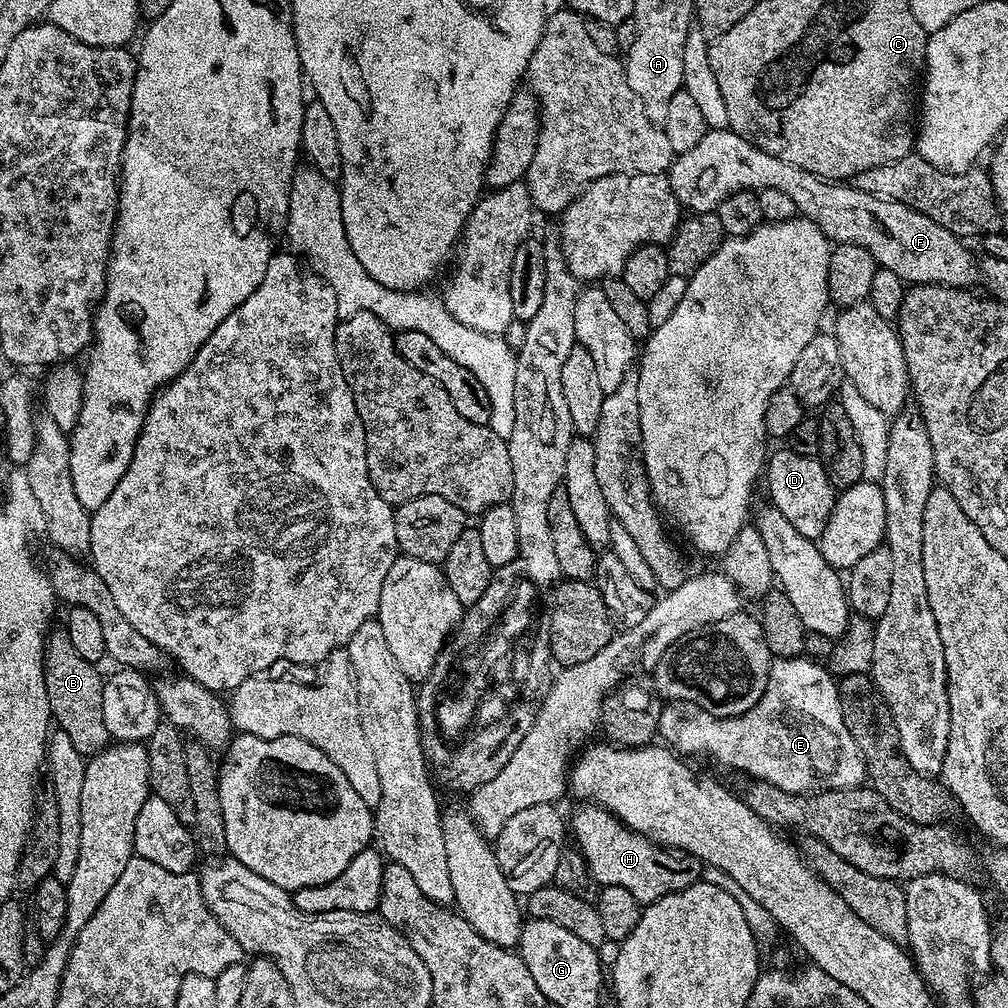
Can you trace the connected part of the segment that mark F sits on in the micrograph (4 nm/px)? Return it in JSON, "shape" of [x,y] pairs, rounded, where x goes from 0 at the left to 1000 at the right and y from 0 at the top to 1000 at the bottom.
{"shape":[[[723,126],[705,128],[686,149],[674,152],[661,174],[669,196],[684,211],[708,210],[724,192],[735,189],[752,192],[756,188],[776,188],[787,198],[791,211],[799,218],[807,218],[822,239],[863,248],[870,263],[887,268],[898,283],[938,282],[963,287],[970,278],[969,255],[964,255],[953,235],[938,228],[938,224],[931,224],[927,216],[919,216],[919,212],[895,200],[855,192],[844,182],[816,179],[796,169],[796,165],[784,165],[784,161],[776,161],[776,157],[768,157],[768,153],[740,141]]]}

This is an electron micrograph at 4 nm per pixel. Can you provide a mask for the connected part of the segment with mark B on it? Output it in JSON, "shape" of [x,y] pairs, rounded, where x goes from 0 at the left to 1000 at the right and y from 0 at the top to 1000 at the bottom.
{"shape":[[[49,626],[44,637],[46,692],[50,696],[55,721],[67,729],[69,736],[73,736],[74,742],[84,752],[94,750],[109,737],[104,713],[101,710],[101,687],[104,672],[99,671],[99,665],[96,660],[85,657],[85,653],[77,650],[77,645],[73,645],[66,626]]]}

